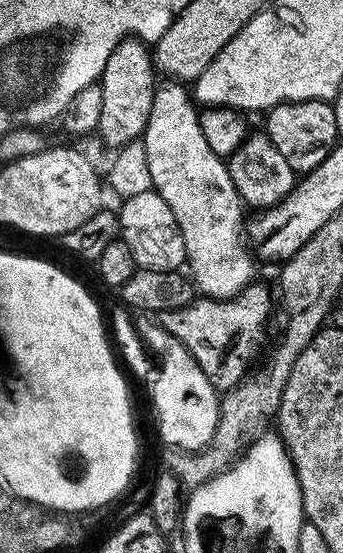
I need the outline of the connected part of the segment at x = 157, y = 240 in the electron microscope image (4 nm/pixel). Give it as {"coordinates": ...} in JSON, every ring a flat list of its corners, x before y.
{"coordinates":[[150,190,126,198,119,207,119,238,131,249,136,266,143,270,181,271,186,266,183,233,171,205]]}

